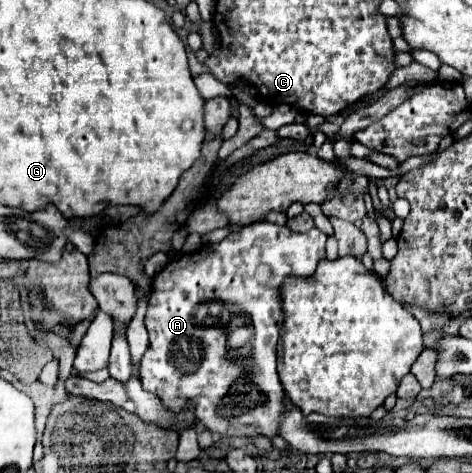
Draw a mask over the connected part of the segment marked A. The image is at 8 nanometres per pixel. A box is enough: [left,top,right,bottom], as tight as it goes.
[140,221,326,437]

